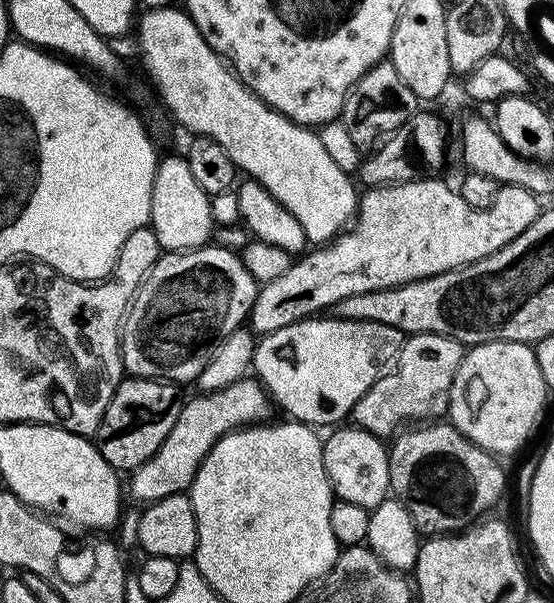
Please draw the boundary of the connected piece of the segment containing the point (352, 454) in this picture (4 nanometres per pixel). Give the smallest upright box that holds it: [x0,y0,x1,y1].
[323,424,390,511]

